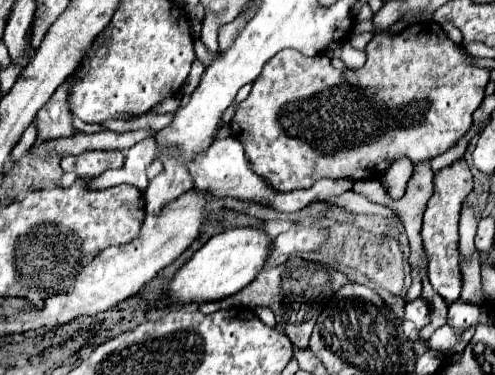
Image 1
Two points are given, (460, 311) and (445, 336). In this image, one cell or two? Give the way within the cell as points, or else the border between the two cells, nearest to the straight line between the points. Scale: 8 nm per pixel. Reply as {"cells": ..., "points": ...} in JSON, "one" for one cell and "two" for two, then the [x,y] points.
{"cells":"two","points":[[447,324],[452,326],[457,332],[464,331],[465,329],[468,329],[469,327],[476,325]]}

